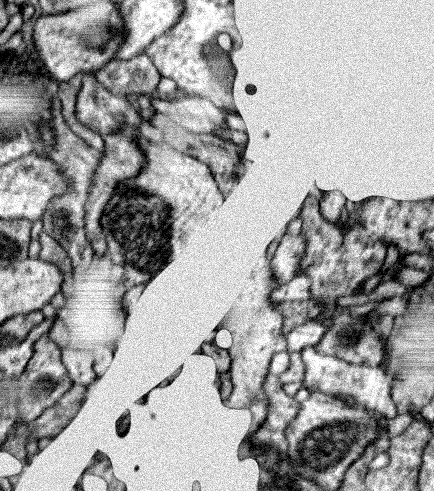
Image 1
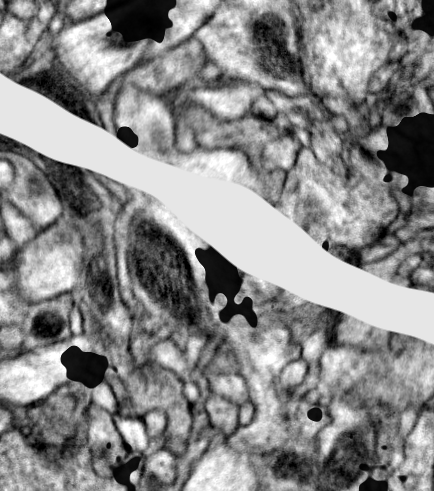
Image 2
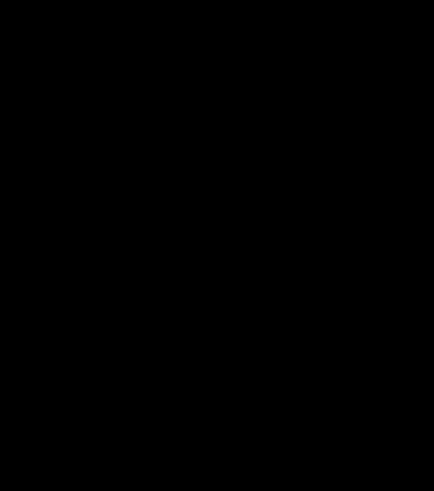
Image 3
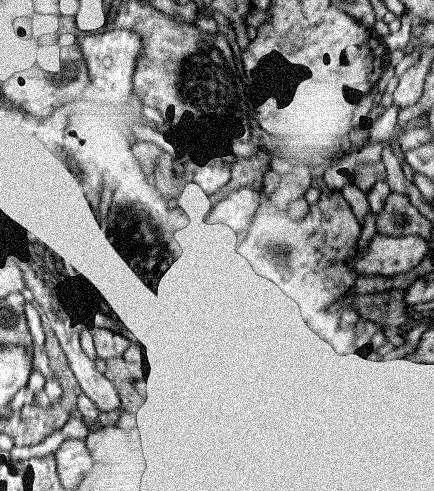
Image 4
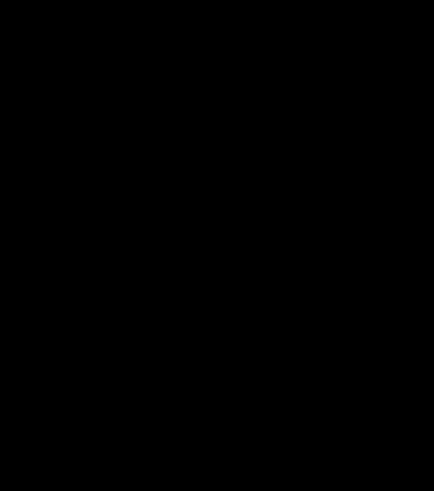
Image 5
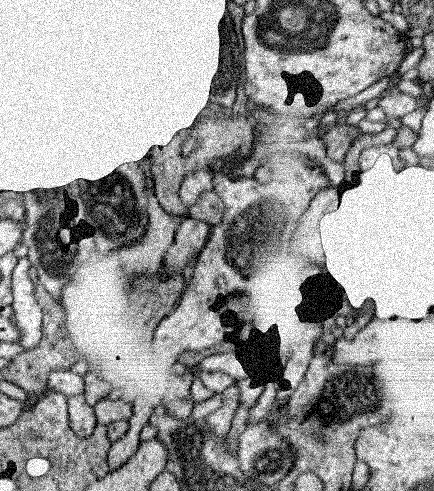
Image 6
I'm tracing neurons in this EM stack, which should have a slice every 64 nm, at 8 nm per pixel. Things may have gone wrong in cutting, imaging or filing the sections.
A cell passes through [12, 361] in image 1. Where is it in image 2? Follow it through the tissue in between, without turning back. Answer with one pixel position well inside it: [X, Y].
[82, 397]

